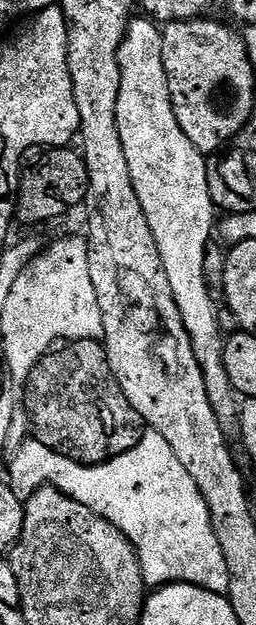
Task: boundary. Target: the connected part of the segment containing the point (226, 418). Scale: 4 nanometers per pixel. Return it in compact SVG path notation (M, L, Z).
M138 16L126 28L126 35L118 49L120 64L120 96L116 104L116 128L120 128L120 144L124 144L124 160L128 160L128 172L132 176L132 188L136 188L136 200L140 200L140 208L144 208L144 216L148 216L148 228L152 228L152 236L156 240L156 248L160 248L160 260L164 264L164 272L168 276L168 284L172 284L172 296L176 300L176 308L180 308L180 316L184 328L190 337L192 352L202 369L204 388L208 388L208 400L224 428L230 428L239 421L240 398L234 386L228 380L226 365L222 359L224 333L218 327L218 310L210 299L210 286L206 283L206 245L210 242L210 229L215 229L214 213L216 207L209 194L206 179L208 162L184 136L184 128L176 120L176 112L172 108L172 100L168 92L168 76L164 72L162 59L162 30L151 19Z

